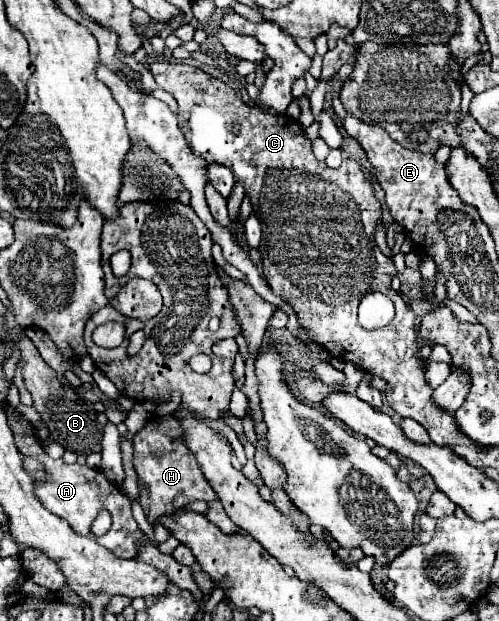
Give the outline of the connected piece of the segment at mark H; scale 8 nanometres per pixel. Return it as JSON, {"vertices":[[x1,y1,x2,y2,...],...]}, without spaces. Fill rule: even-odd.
{"vertices":[[163,415,163,417,151,419,147,427,143,427,133,437,133,449,135,449,133,465,139,477,139,487,149,493,147,521,151,525,155,525,163,515,171,515,175,509,181,509,185,503,191,503,197,499,211,501,213,497,217,497,209,481,201,473,195,461,195,455,187,451,187,447,183,445,179,421,173,419,173,415],[163,417,171,417,171,427,163,427,163,425,169,425,167,423,169,419,163,419]]}

